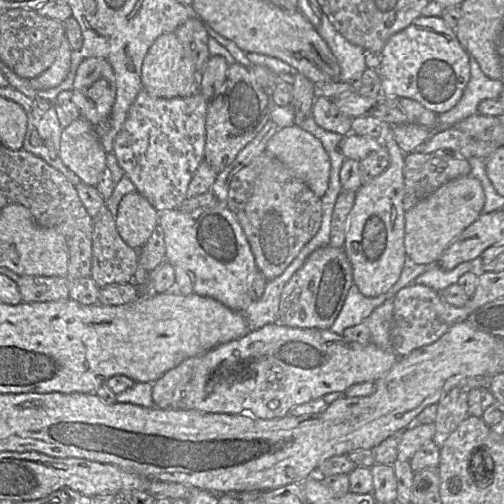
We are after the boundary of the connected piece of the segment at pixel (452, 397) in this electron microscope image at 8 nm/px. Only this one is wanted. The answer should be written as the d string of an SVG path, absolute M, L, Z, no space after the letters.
M454 387L437 403L437 414L434 421L436 435L433 439L438 445L469 416L468 388Z

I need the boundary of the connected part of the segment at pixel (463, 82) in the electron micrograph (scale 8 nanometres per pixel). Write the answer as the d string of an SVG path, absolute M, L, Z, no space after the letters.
M420 16L388 40L380 53L378 76L385 96L415 100L439 115L462 97L470 78L469 54L441 17Z

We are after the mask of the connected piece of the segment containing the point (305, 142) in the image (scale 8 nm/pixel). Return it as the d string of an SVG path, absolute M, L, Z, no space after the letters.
M293 124L278 131L269 139L266 152L280 160L291 173L304 182L319 198L323 197L329 185L331 163L322 143L311 133Z

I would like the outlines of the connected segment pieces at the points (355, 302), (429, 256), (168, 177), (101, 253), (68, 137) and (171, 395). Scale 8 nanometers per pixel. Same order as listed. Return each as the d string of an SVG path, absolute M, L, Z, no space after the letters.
M352 284L343 306L329 330L343 335L346 328L362 323L377 307L393 295L394 293L390 289L387 293L376 297L366 297L361 294L355 284Z
M470 174L441 185L405 212L404 247L407 257L416 264L437 263L450 243L482 214L484 204L482 185Z
M143 88L128 110L111 154L136 187L158 212L178 208L186 199L192 177L204 161L209 102L197 91L187 97L161 98Z
M106 205L92 221L91 278L99 288L113 283L132 283L138 267L138 250L123 241Z
M83 118L63 128L58 156L83 183L94 187L107 168L107 153L100 138Z
M188 358L167 371L152 384L152 400L155 407L178 409L183 392L192 379L194 358Z

